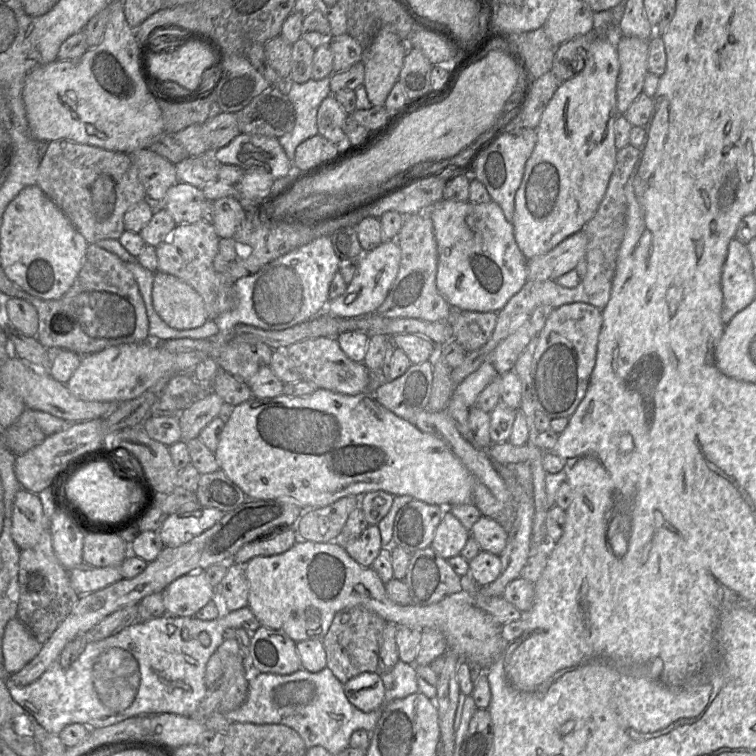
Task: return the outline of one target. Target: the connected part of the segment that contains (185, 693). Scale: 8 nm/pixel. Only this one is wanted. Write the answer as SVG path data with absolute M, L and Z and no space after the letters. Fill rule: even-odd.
M248 607L225 612L213 620L201 620L194 616L171 616L165 613L147 621L136 621L102 640L88 642L68 668L63 668L56 660L29 685L18 686L8 675L5 675L5 681L13 700L46 731L56 735L72 723L81 723L88 728L101 728L138 715L172 713L191 716L208 689L204 679L206 664L224 641L224 630L243 628L249 633L254 633L259 626L260 623ZM201 632L208 633L208 646L202 645L198 640L198 634Z

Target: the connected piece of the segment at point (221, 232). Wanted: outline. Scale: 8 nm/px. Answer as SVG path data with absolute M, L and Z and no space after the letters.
M233 197L214 201L213 226L220 239L230 238L246 217L246 209Z

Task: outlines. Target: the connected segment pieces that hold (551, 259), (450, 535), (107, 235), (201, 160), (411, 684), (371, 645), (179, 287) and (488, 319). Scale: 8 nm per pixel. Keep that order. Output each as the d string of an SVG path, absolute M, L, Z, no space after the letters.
M583 230L569 236L549 252L527 260L527 280L555 280L575 269L586 256L588 239Z
M445 509L442 520L436 528L431 547L445 560L458 556L470 538L470 531Z
M68 140L48 143L38 169L37 184L89 244L105 239L119 240L125 231L125 213L146 199L144 186L129 154Z
M214 152L190 156L176 164L178 180L203 189L207 184L218 180L220 164Z
M399 659L394 667L386 673L380 673L385 687L381 706L387 706L395 699L405 698L419 691L415 665Z
M361 606L338 611L322 639L326 653L326 667L342 683L365 672L378 672L378 653L380 637L385 621L375 612Z
M155 272L152 302L159 317L176 330L199 328L208 320L199 293L170 274Z
M453 311L453 340L467 352L475 351L487 343L494 332L497 320L497 313L492 311Z

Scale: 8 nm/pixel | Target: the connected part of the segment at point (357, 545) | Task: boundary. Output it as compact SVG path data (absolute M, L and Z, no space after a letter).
M369 525L358 537L343 541L343 547L350 557L363 567L372 567L382 549L380 530Z

